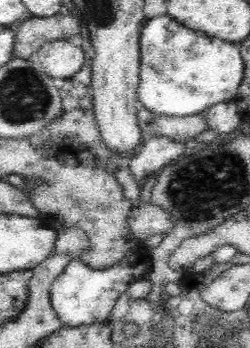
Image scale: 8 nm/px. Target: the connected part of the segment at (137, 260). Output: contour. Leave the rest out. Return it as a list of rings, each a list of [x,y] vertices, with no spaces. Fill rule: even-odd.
[[[141,244],[130,249],[121,261],[108,268],[92,268],[80,260],[71,260],[64,271],[52,283],[50,301],[54,311],[60,315],[64,327],[104,324],[116,300],[129,289],[129,286],[148,276],[150,257]]]

